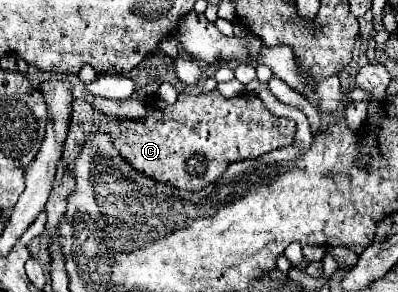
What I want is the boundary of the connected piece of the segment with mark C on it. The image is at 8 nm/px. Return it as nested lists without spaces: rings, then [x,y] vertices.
[[[220,91],[200,95],[178,93],[174,105],[160,109],[160,97],[150,97],[144,101],[144,105],[144,117],[124,121],[96,113],[86,101],[74,101],[72,131],[68,133],[62,155],[64,177],[52,189],[46,201],[46,231],[50,235],[56,235],[58,227],[64,223],[66,197],[74,191],[76,185],[76,179],[72,177],[72,165],[90,133],[110,135],[110,141],[118,149],[122,159],[130,163],[138,173],[154,181],[170,183],[184,191],[200,191],[206,185],[214,183],[230,163],[254,159],[278,147],[290,145],[292,137],[296,135],[296,123],[282,117],[276,119],[254,93],[242,93],[230,99],[222,97]]]

